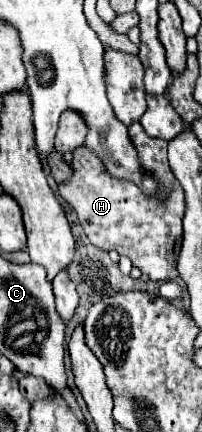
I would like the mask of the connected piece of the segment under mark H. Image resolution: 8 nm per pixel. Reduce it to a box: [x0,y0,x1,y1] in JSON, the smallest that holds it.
[59,147,185,281]

